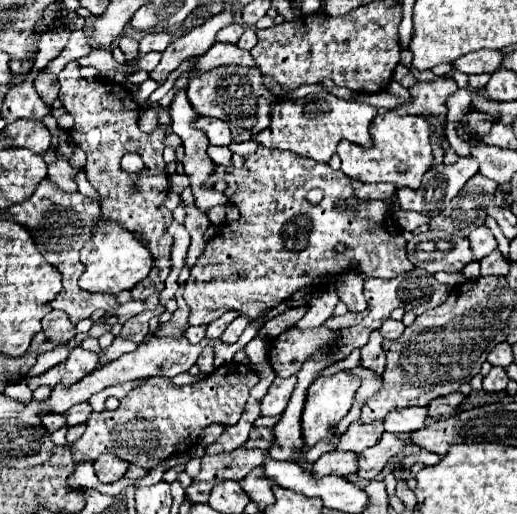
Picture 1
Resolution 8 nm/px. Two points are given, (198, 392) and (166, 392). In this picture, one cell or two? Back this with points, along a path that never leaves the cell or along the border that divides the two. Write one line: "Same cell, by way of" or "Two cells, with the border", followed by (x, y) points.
Same cell, by way of (189, 398)

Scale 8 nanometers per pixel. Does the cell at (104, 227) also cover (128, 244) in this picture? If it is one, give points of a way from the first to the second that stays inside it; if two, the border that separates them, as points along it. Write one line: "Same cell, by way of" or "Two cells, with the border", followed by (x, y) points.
Same cell, by way of (114, 236)

